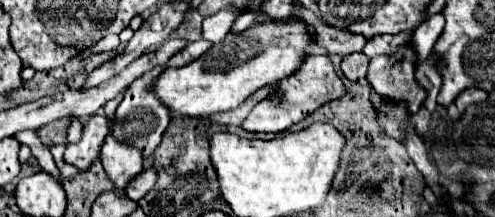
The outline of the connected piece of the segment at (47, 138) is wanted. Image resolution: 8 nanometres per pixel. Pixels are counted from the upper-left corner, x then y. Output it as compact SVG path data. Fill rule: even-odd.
M65 118L65 120L59 120L59 122L53 122L53 124L47 124L45 128L37 130L41 140L47 144L47 146L53 146L53 144L65 144L65 132L67 132L67 126L69 126L71 118Z

